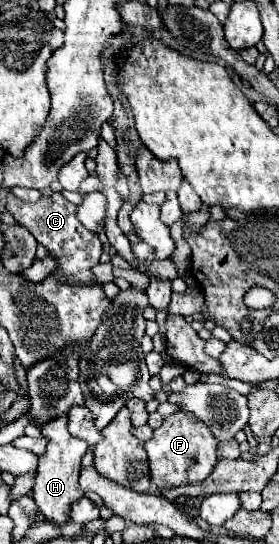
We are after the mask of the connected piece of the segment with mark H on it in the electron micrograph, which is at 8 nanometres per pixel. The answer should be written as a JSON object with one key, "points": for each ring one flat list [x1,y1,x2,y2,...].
{"points":[[67,414,51,418,47,422,37,422,33,418,33,424,39,428,39,432,49,440,45,454,39,456,39,468,35,474,35,486,31,490,31,496,35,504,39,506,41,514,51,520,57,526,63,526,69,520,69,506,83,496,83,490,79,488,79,472,81,472,81,456,87,452,87,442,81,438,75,438,69,432,69,418]]}

